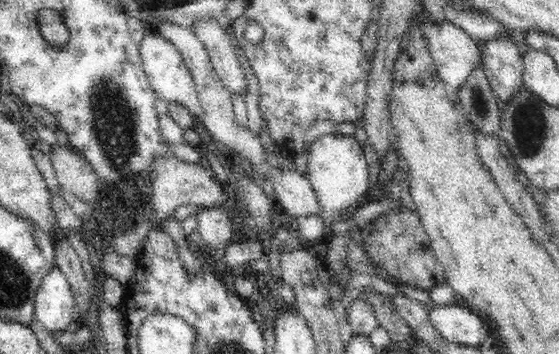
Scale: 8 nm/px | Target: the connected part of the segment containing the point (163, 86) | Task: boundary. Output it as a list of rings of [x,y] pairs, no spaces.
[[[150,29],[146,30],[139,43],[139,50],[143,70],[150,85],[155,89],[155,96],[170,104],[186,106],[196,117],[201,118],[203,107],[196,91],[196,84],[180,52],[167,39]]]

